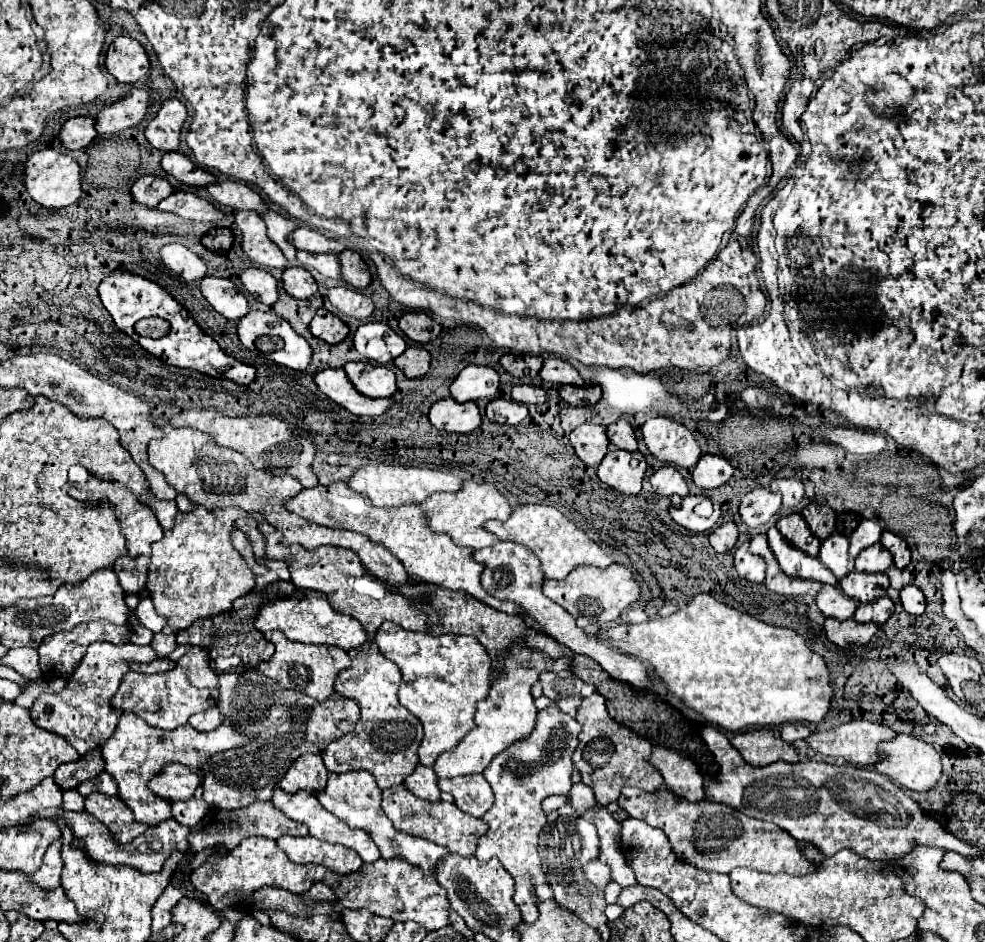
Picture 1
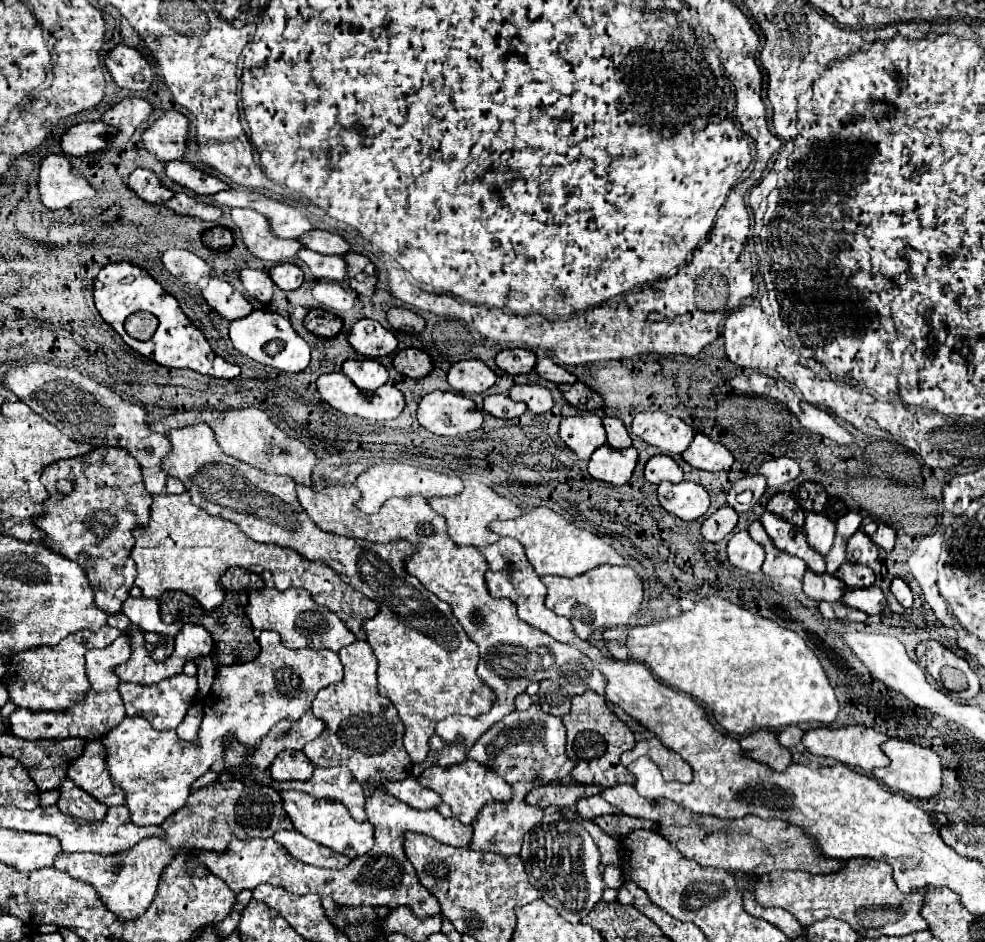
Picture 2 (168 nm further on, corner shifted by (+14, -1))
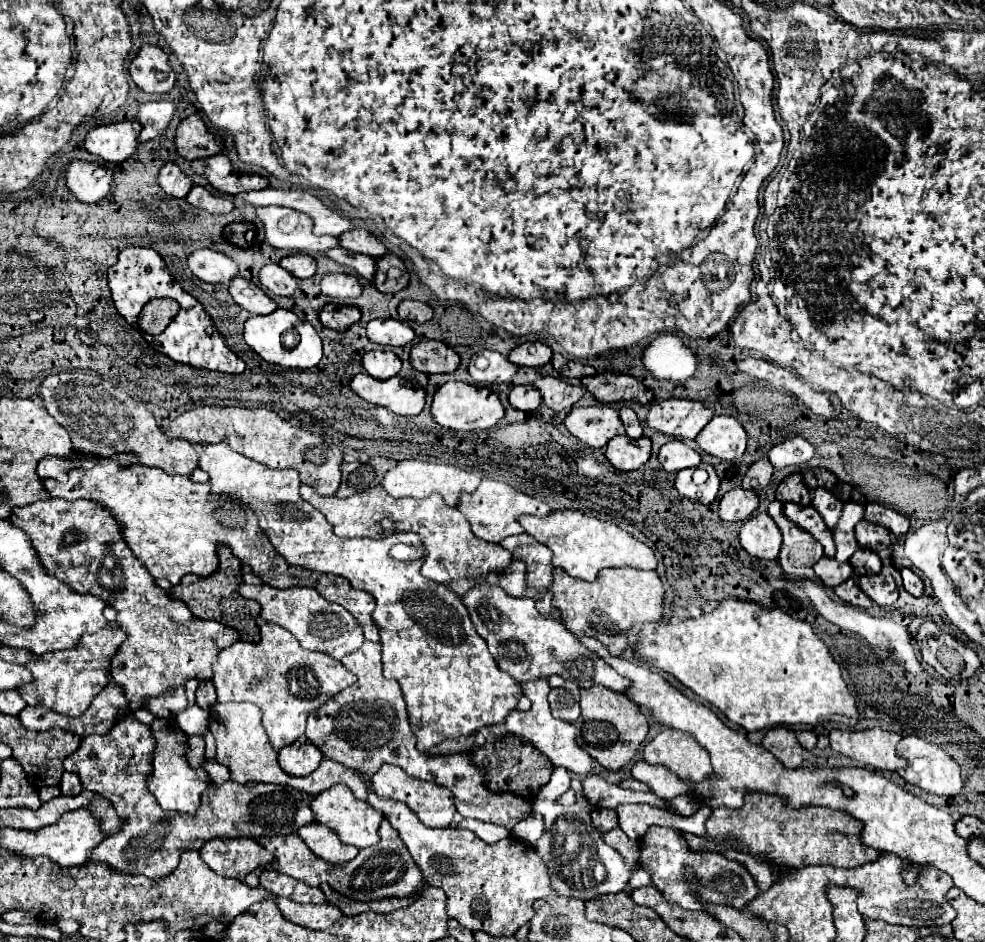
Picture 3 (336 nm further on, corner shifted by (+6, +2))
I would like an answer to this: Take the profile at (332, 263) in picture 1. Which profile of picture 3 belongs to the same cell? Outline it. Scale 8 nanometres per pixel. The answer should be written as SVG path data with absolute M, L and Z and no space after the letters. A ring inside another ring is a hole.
M334 247L334 249L326 251L326 257L330 257L332 261L336 261L340 265L350 267L354 273L366 277L368 281L372 281L374 275L376 275L376 259L370 257L370 255L352 253L352 251L346 251L342 247Z

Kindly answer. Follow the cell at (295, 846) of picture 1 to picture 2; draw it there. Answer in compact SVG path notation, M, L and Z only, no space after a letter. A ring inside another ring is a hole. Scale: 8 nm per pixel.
M280 830L272 836L278 844L282 844L288 854L294 858L294 860L300 860L302 864L310 864L310 866L316 866L316 868L332 868L332 870L342 870L348 866L348 858L344 854L338 854L338 852L332 852L330 848L322 846L322 844L316 844L308 838L304 838L300 832L296 830Z

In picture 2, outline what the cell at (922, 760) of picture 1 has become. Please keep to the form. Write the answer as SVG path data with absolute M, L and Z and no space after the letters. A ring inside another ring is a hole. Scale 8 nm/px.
M890 738L882 744L884 754L890 758L890 764L886 768L874 768L872 774L884 782L888 788L896 790L896 792L904 792L912 798L924 800L934 796L940 790L942 784L942 766L940 766L940 756L936 752L932 752L930 748L924 748L920 744L908 742L908 740L900 740L900 738Z

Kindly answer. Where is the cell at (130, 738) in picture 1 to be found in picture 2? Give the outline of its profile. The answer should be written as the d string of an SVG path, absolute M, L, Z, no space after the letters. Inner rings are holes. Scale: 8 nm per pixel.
M264 630L258 642L260 654L252 662L218 668L204 706L204 720L196 744L180 740L175 730L152 730L140 716L126 716L102 738L110 778L124 790L130 820L136 826L162 824L180 810L190 794L190 784L206 774L216 760L224 758L224 740L228 740L228 736L242 744L256 746L270 726L284 718L298 720L312 706L312 700L322 688L342 680L342 664L332 650L290 650L284 648L280 636L270 630Z

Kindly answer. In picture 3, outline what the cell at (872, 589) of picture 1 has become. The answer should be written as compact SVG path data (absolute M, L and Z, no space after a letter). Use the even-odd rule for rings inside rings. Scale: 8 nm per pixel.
M858 549L850 557L850 565L852 565L852 569L858 577L860 575L870 575L870 573L880 573L880 569L882 569L878 553L872 553L870 549Z

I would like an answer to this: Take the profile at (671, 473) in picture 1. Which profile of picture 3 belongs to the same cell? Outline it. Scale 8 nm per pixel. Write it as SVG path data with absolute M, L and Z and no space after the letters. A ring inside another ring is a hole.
M674 439L674 441L666 443L666 445L662 445L662 449L658 453L658 459L660 459L662 467L666 471L670 471L670 473L682 471L686 467L700 465L700 453L694 451L690 445L686 445L680 439Z

